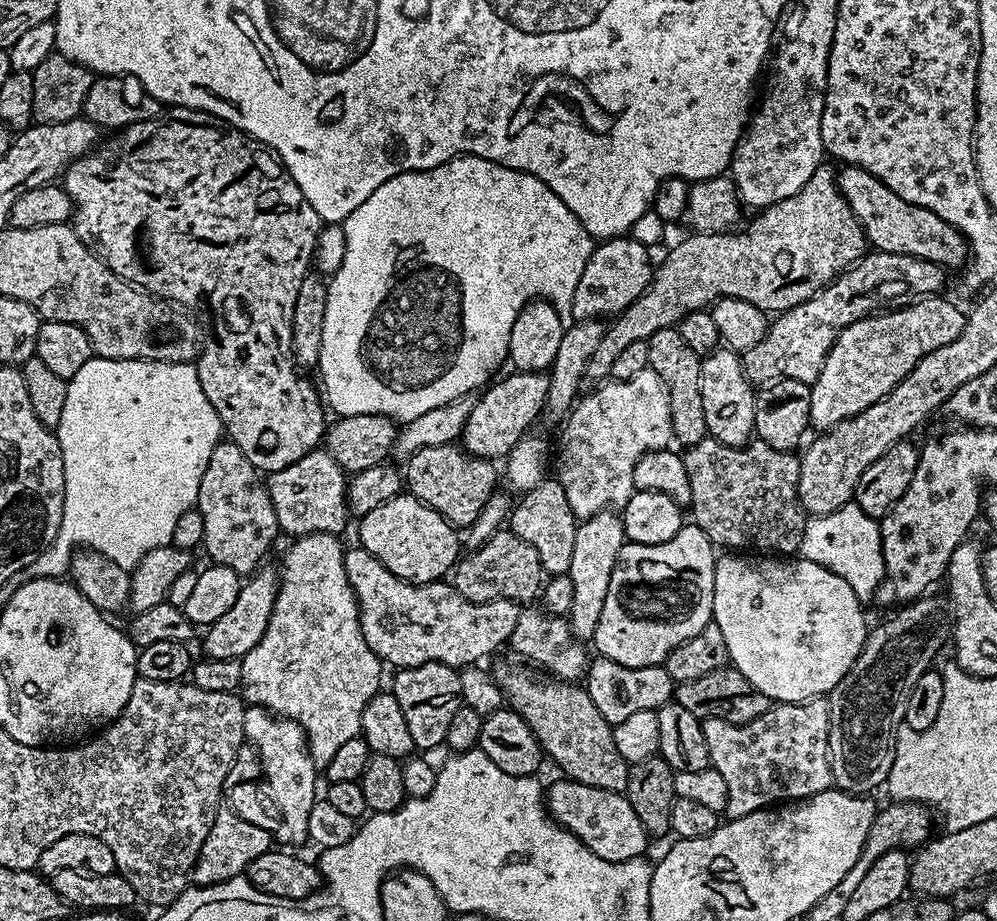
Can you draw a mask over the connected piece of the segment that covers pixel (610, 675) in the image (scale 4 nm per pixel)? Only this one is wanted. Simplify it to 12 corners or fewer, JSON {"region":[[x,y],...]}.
{"region":[[597,655],[587,703],[610,725],[674,696],[659,664],[622,666]]}

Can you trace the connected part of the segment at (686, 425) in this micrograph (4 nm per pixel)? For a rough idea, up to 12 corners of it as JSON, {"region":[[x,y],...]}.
{"region":[[679,327],[647,341],[648,367],[668,391],[680,446],[705,439],[701,357]]}

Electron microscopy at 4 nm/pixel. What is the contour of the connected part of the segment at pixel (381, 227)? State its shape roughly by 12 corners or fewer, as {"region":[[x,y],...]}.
{"region":[[477,156],[343,220],[337,417],[475,393],[525,304],[571,325],[594,237]]}

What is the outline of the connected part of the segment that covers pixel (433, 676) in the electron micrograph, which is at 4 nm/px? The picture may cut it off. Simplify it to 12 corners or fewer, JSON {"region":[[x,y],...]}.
{"region":[[399,669],[390,690],[417,749],[441,747],[462,707],[459,671]]}

